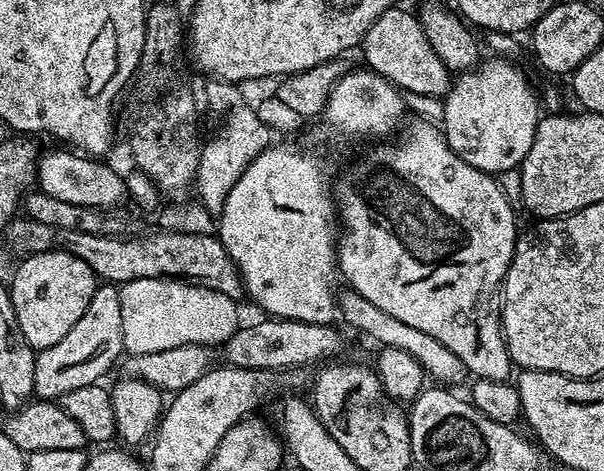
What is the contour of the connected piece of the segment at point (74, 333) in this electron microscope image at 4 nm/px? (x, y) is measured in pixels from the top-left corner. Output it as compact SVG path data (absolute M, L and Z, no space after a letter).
M100 285L84 309L84 317L48 349L34 357L34 393L42 401L58 401L64 393L80 389L80 385L105 380L105 375L124 355L124 317L120 317L121 290L114 285Z

